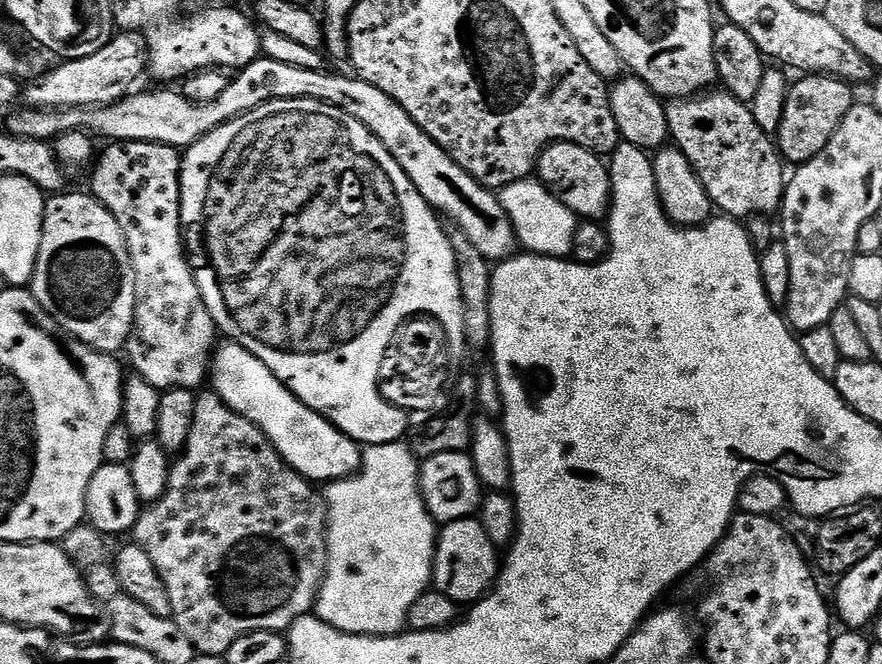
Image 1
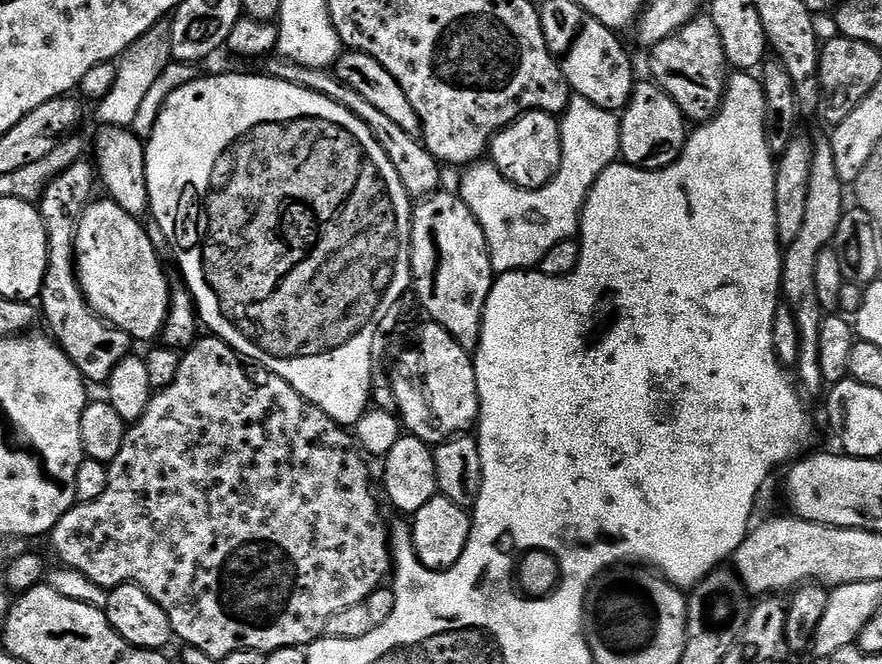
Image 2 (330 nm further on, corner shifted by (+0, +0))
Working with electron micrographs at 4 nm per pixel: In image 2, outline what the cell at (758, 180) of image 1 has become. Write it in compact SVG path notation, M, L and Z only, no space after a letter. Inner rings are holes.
M711 15L697 16L689 24L682 26L682 30L658 42L658 46L651 48L649 56L652 56L648 60L648 68L652 71L651 79L666 94L670 94L670 98L674 98L685 121L699 126L715 116L724 103L726 77L729 75L730 65L724 57L722 38L718 38L718 30Z

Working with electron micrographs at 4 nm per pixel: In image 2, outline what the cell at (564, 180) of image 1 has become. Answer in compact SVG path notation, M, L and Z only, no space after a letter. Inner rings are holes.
M523 112L513 124L507 124L501 132L497 132L490 145L490 163L518 188L541 188L550 183L560 165L561 154L560 122L551 112Z

